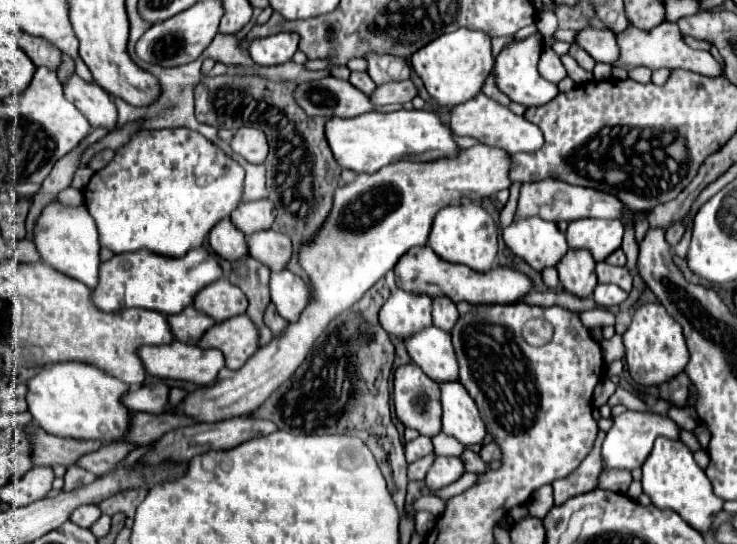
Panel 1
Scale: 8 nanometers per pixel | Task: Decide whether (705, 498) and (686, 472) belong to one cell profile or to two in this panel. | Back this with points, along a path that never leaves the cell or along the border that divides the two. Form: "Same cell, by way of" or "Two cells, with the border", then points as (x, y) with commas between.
Same cell, by way of (691, 486)

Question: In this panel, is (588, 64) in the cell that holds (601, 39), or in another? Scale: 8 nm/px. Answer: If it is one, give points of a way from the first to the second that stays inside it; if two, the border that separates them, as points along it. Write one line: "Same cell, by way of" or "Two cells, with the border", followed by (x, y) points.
Two cells, with the border (576, 41), (588, 54), (590, 54), (590, 56), (592, 56), (592, 58), (594, 58), (594, 60), (597, 63)

